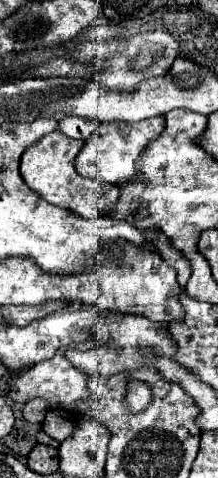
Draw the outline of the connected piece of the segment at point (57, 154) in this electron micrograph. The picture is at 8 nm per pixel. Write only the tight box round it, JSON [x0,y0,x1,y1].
[20,131,120,219]

